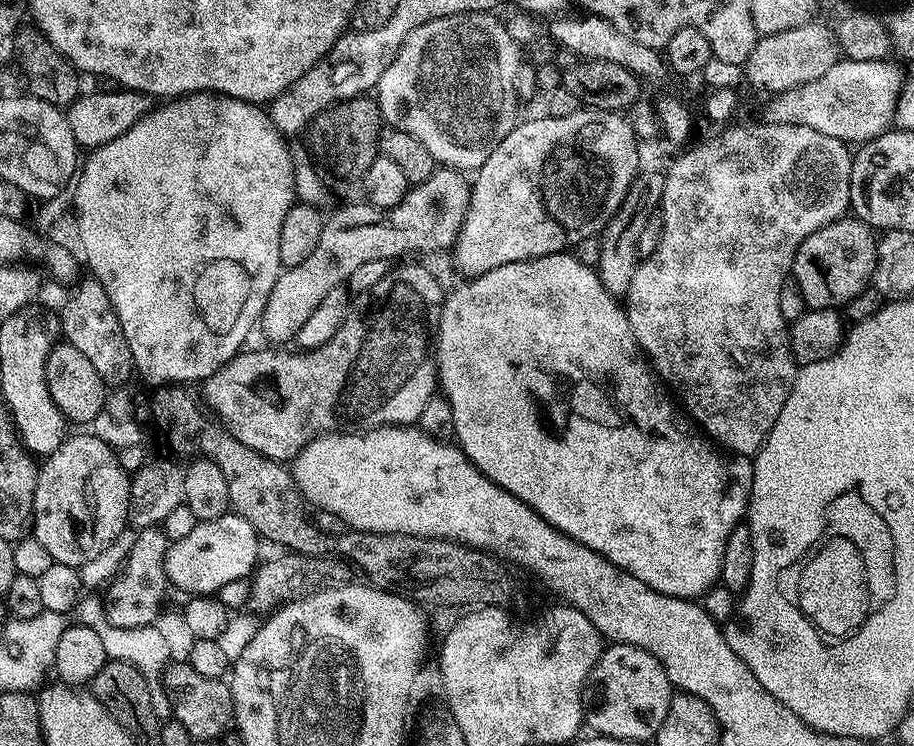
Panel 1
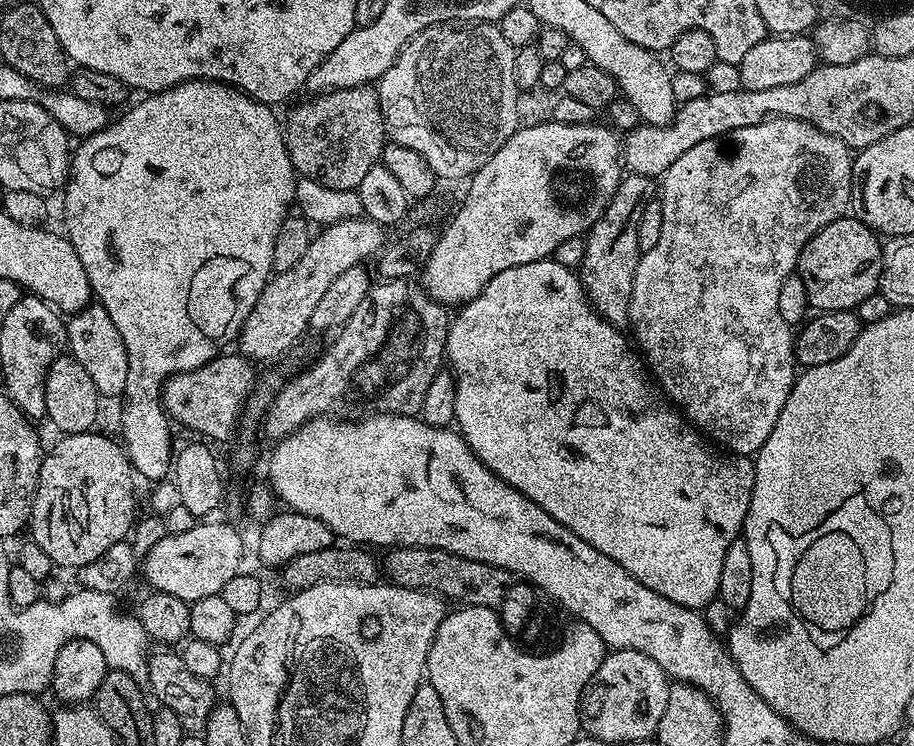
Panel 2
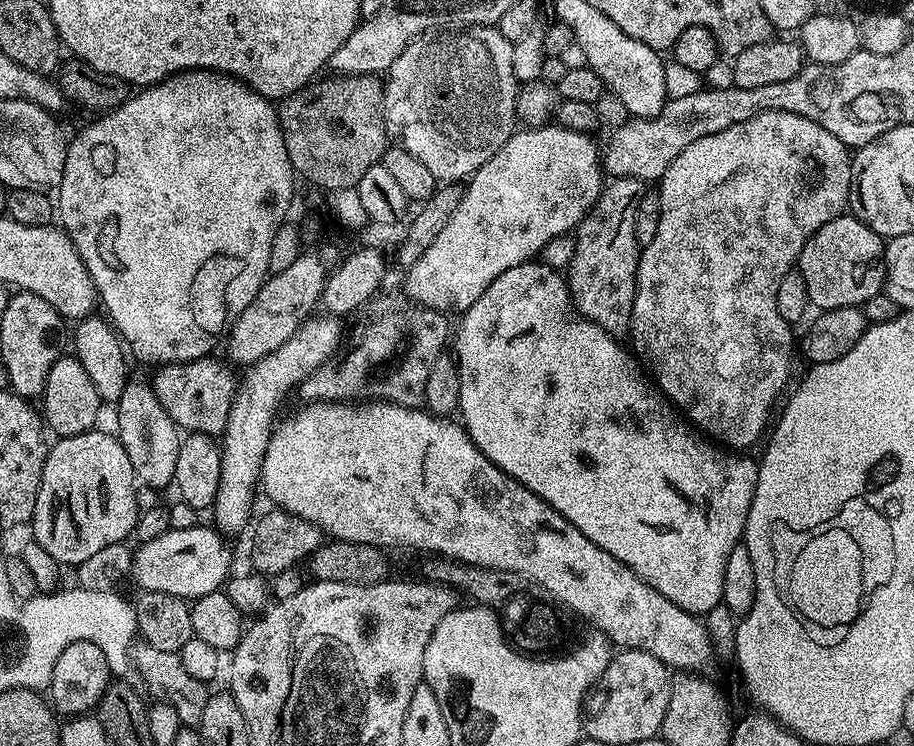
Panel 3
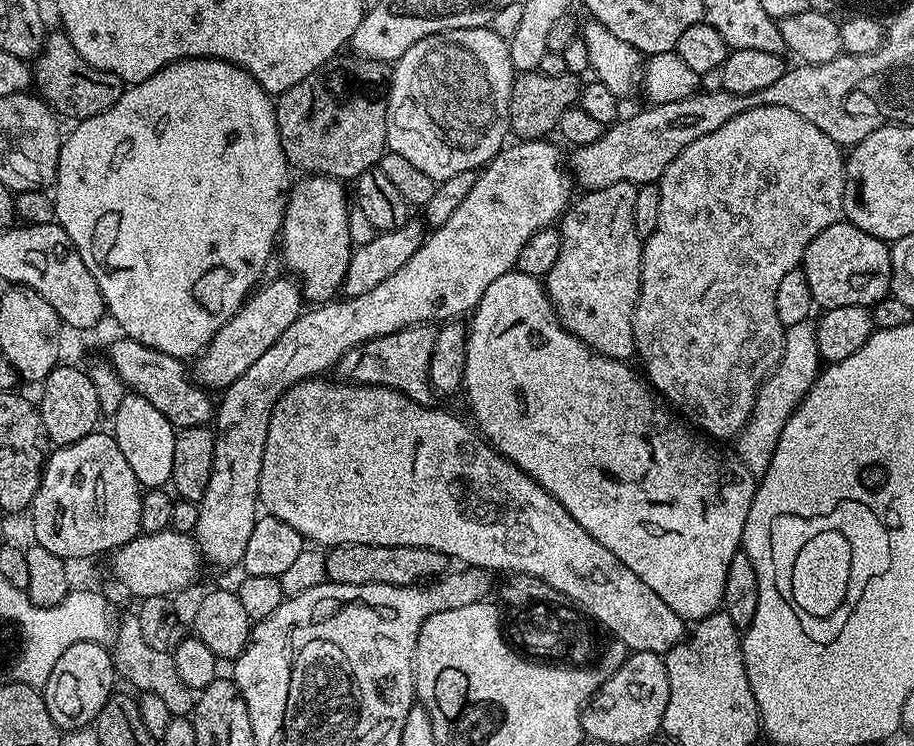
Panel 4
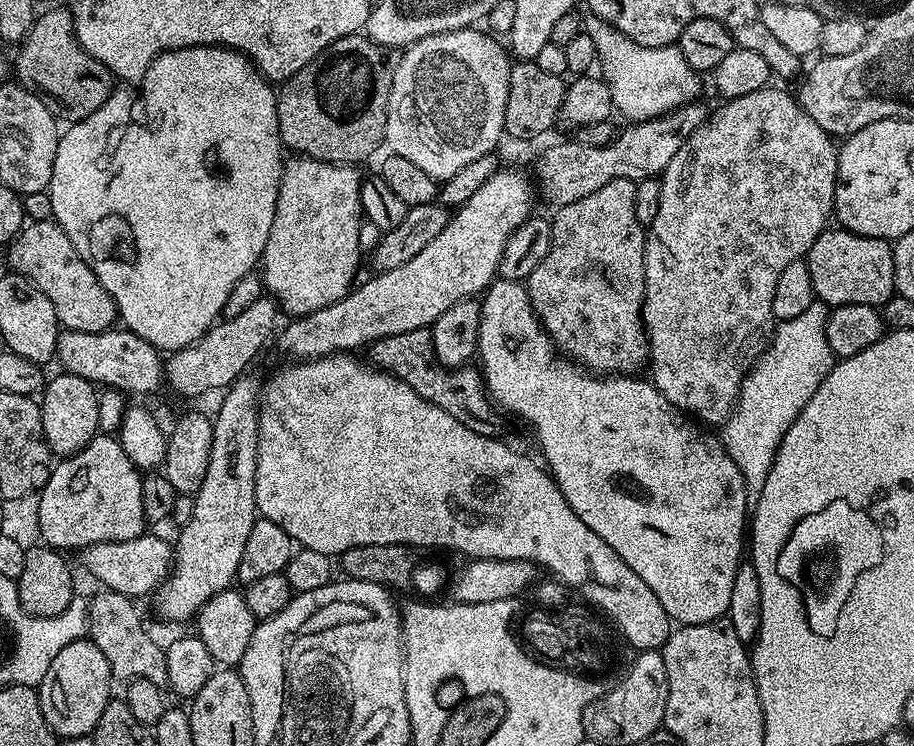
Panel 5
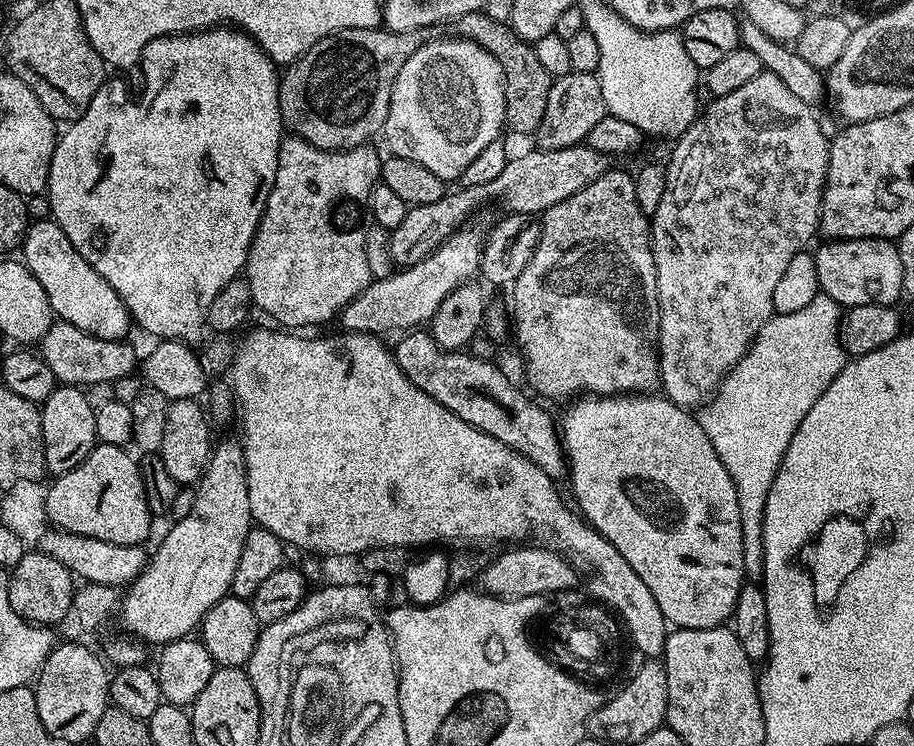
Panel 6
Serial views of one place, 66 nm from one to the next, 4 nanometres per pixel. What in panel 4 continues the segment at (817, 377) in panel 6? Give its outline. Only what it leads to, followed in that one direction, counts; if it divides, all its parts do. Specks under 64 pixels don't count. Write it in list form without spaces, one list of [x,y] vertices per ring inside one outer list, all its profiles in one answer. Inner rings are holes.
[[[812,322],[795,324],[784,333],[784,357],[780,359],[776,369],[767,380],[760,385],[760,393],[752,407],[752,417],[738,437],[740,443],[739,459],[752,471],[752,475],[759,478],[766,474],[770,466],[770,458],[774,458],[774,450],[778,446],[778,438],[782,438],[782,430],[794,410],[804,400],[804,396],[814,386],[817,376],[822,371],[822,361],[818,342],[816,341],[816,325]]]

